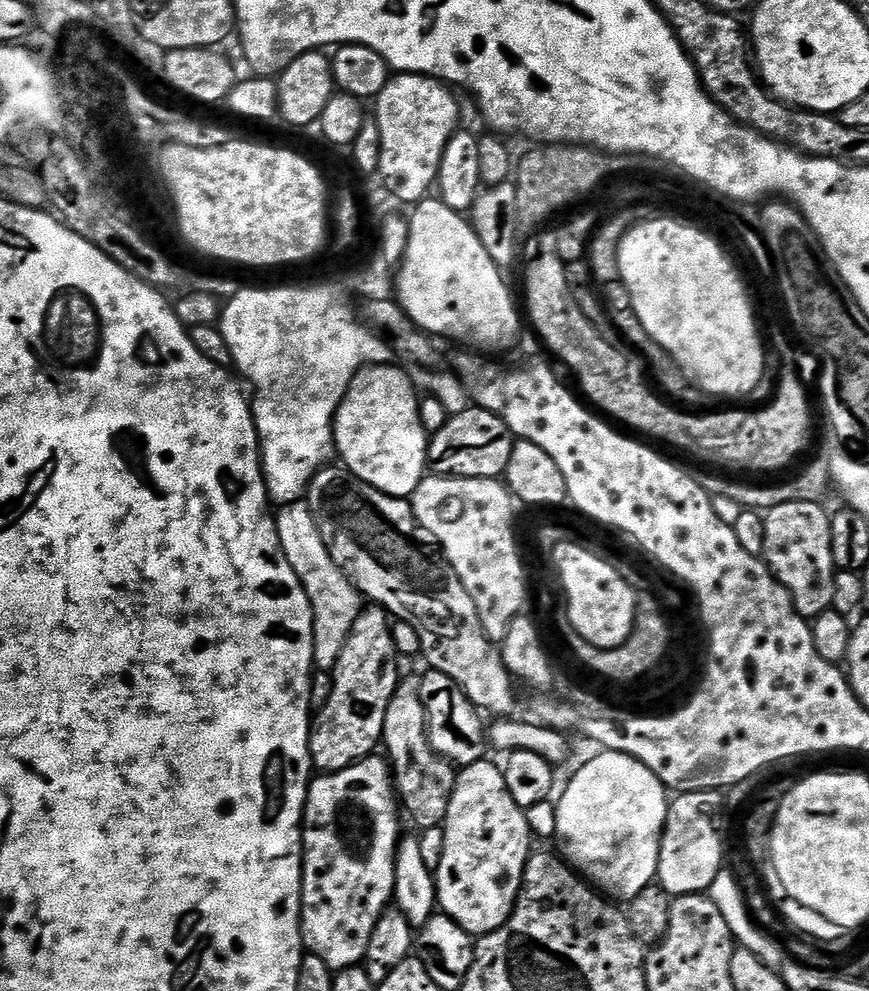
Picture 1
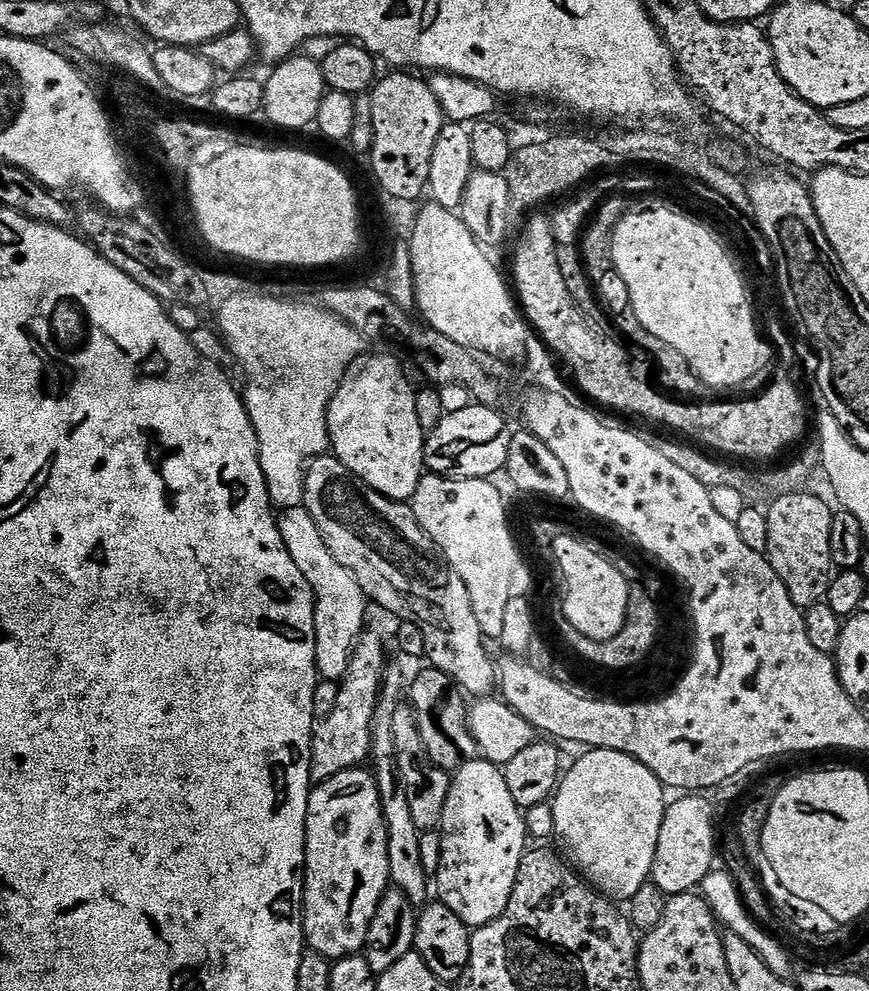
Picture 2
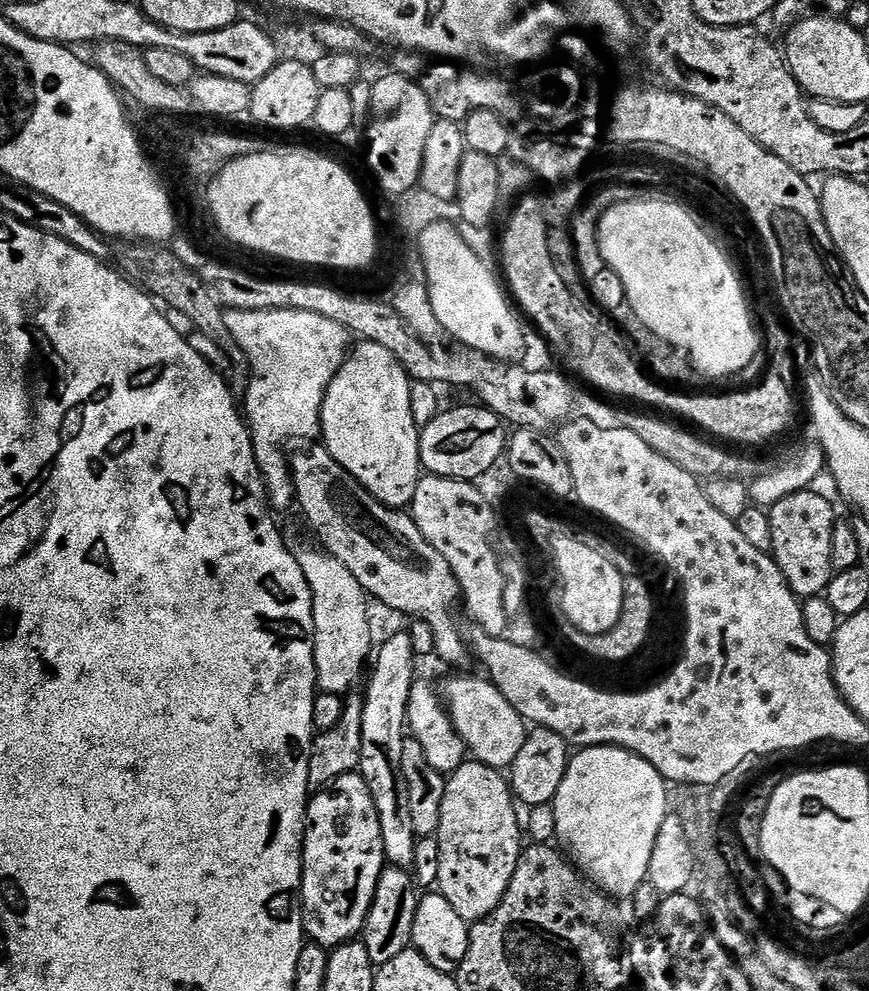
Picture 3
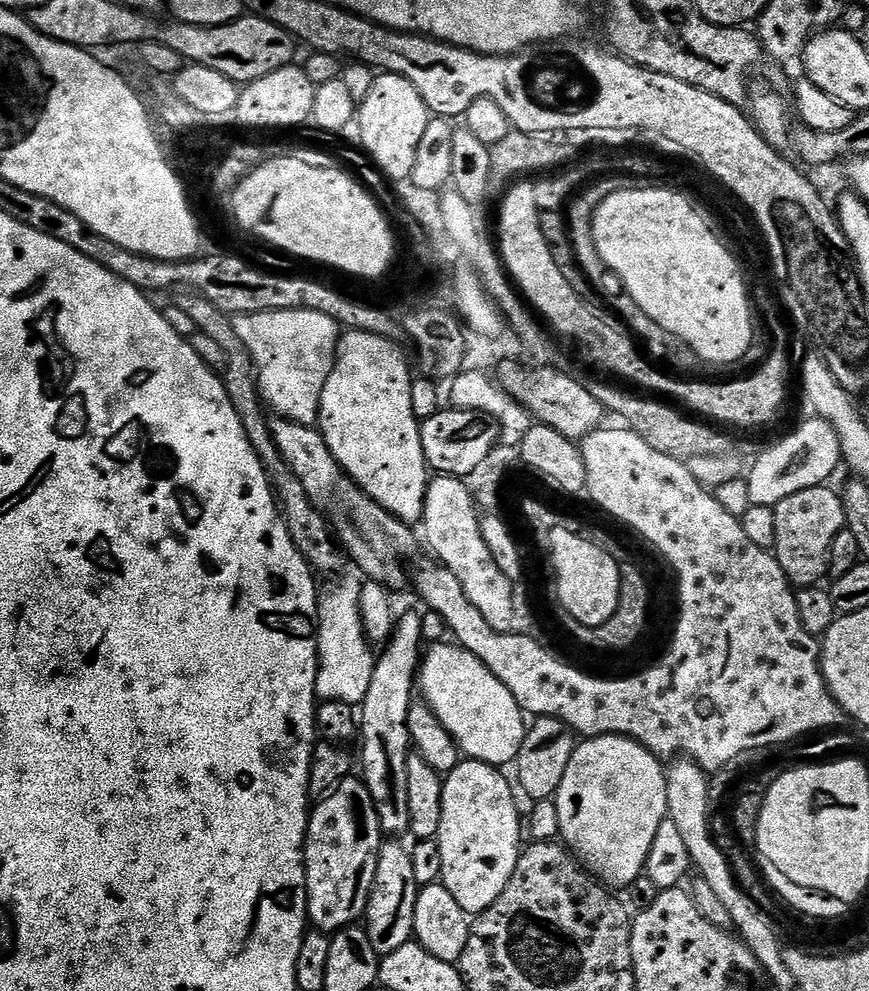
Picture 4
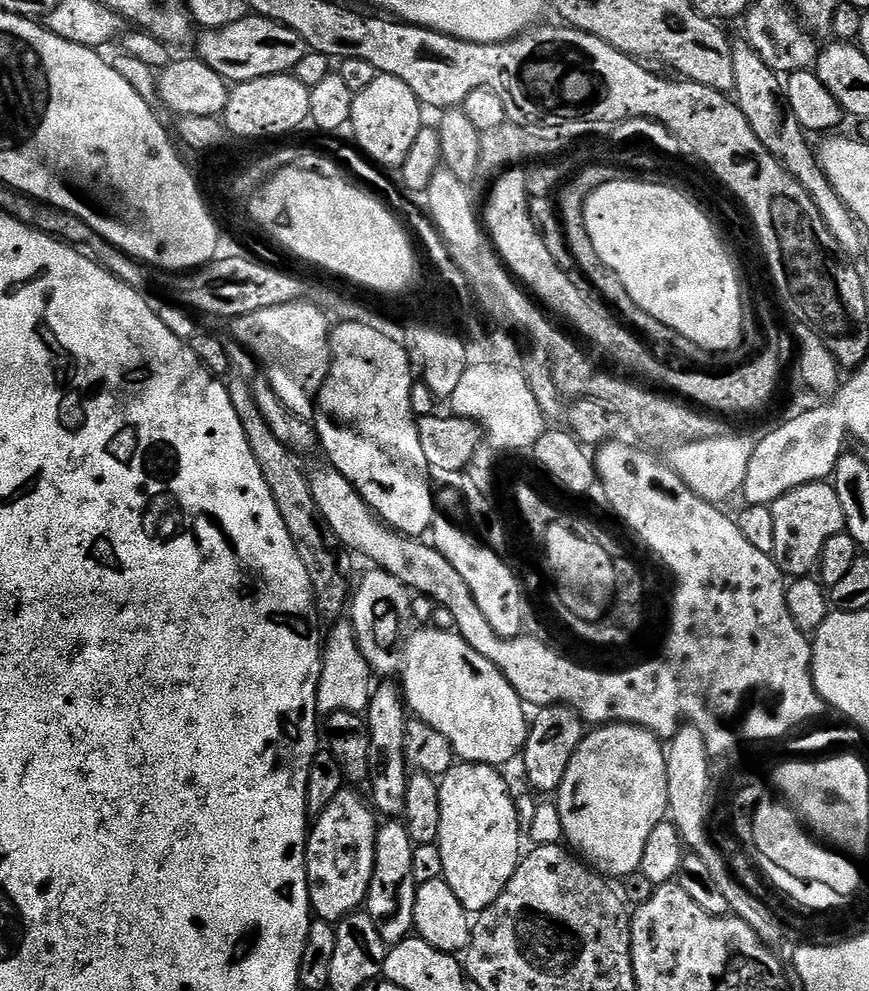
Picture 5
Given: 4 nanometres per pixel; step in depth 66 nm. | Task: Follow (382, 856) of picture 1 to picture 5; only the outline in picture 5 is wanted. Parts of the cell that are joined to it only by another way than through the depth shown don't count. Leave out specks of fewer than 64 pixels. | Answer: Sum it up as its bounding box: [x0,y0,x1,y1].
[308,790,378,922]

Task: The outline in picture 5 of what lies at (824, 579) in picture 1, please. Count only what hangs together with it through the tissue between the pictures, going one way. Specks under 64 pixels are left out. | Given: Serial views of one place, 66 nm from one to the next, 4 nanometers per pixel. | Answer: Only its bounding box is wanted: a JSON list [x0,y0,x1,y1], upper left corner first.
[770,482,844,578]

